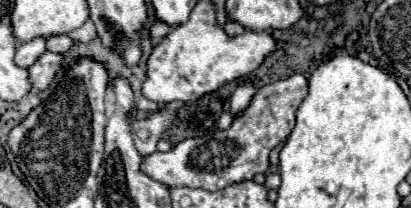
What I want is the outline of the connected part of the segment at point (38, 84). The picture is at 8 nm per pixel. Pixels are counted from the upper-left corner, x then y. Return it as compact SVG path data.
M44 52L44 56L40 56L40 60L36 60L36 64L32 64L28 68L28 82L32 84L32 88L34 90L46 90L48 84L52 82L52 78L56 76L60 64L62 64L60 54Z

